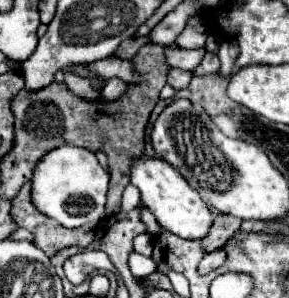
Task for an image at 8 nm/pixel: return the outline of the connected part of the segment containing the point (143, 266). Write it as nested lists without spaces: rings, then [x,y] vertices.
[[[131,252],[129,258],[129,268],[133,272],[133,276],[149,276],[155,270],[155,262],[139,252]]]

